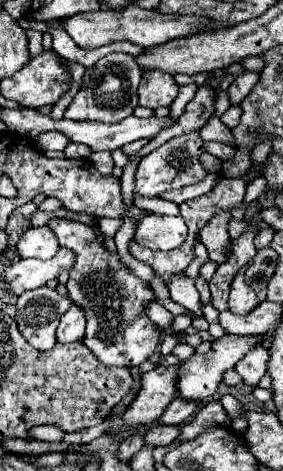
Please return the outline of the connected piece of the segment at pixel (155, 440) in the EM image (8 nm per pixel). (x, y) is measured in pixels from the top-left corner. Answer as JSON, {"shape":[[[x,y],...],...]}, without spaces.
{"shape":[[[151,425],[149,433],[145,435],[145,445],[151,447],[163,447],[163,445],[171,445],[177,435],[181,433],[179,427],[167,427],[167,425]]]}

